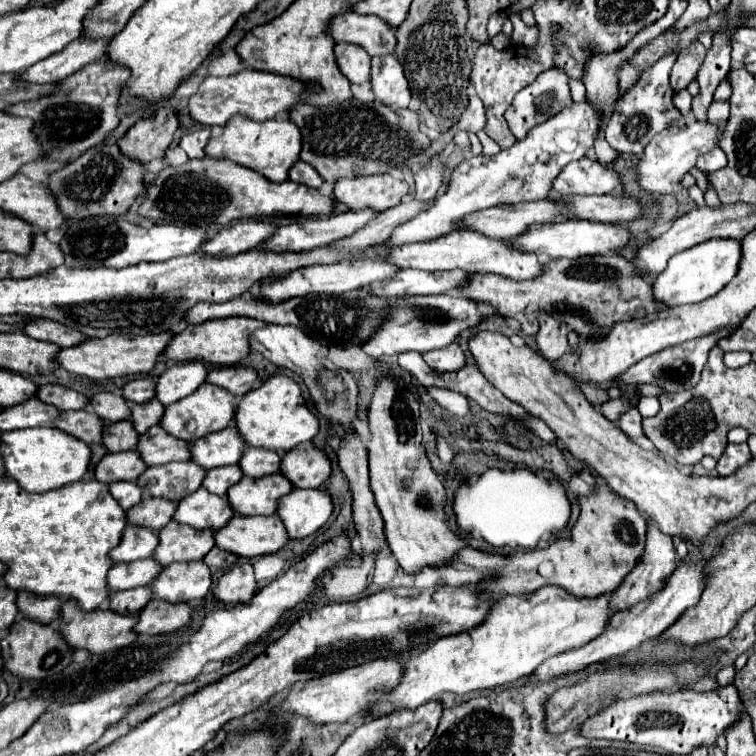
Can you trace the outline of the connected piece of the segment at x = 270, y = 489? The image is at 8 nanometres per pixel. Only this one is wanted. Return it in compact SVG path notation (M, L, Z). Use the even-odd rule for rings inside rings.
M271 474L257 480L243 476L227 490L227 500L233 512L241 516L271 516L275 514L277 498L291 490L293 486L283 474Z

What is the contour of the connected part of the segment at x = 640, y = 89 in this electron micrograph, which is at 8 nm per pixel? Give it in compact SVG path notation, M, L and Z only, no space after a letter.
M667 52L663 54L651 68L647 68L641 78L629 88L623 96L619 96L615 104L615 112L611 116L611 124L607 124L605 140L619 150L619 154L633 154L639 156L645 150L645 144L665 128L671 128L673 124L683 124L683 116L673 106L673 90L669 86L669 66L675 62L677 54Z

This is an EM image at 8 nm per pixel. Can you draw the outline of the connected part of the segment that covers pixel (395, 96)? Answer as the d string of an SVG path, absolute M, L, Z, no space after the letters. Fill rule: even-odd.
M393 54L371 58L371 88L375 92L375 98L387 106L407 108L411 100L409 82L399 60Z

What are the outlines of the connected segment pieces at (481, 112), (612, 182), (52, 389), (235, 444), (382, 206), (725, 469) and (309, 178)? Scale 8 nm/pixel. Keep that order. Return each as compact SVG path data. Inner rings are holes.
M471 92L471 94L469 94L469 106L467 106L467 110L463 112L463 118L449 130L449 134L445 134L445 136L441 138L441 140L443 140L441 144L449 142L459 130L477 134L479 130L485 128L485 124L487 124L487 118L485 118L485 106L483 106L481 98L479 98L475 92Z
M581 158L577 162L569 162L563 168L563 174L559 174L553 188L565 196L575 194L589 196L589 194L609 194L621 190L623 184L617 172L601 166L597 160Z
M47 384L47 386L39 386L37 400L55 406L57 410L81 410L85 408L85 404L89 402L85 396L81 396L79 392L71 390L71 388L63 388L63 386L55 386L55 384Z
M235 426L207 434L189 444L191 462L199 464L205 470L237 464L245 450L245 442L237 436Z
M389 174L339 180L335 182L333 190L335 198L349 210L371 208L375 212L383 212L387 208L401 204L407 192L409 192L407 182L395 180Z
M745 442L743 444L727 444L727 448L725 448L723 456L719 458L715 470L721 476L729 476L739 466L745 466L749 460L751 460L751 452L749 452L749 446Z
M303 160L293 164L293 168L289 170L289 180L299 182L299 184L307 184L311 188L321 188L321 184L323 184L323 178L317 174L317 170Z

